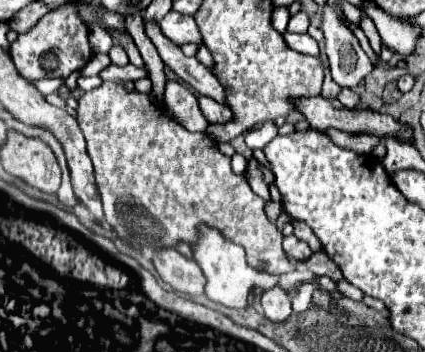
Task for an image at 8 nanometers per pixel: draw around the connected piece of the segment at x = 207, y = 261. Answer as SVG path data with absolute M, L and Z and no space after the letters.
M199 228L199 244L193 246L193 254L195 254L195 262L199 264L199 268L203 270L205 278L207 278L207 286L205 286L205 294L209 300L229 306L229 308L245 308L247 306L247 298L249 298L249 288L253 284L257 284L262 290L268 290L274 286L279 286L287 291L293 284L305 280L315 279L310 271L296 270L292 273L275 276L263 274L255 268L251 268L245 260L245 250L229 240L225 240L215 228Z

